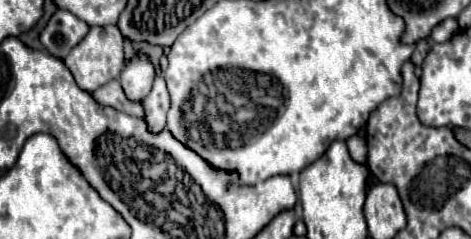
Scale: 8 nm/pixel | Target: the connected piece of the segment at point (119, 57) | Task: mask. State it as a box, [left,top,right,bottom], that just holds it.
[65,25,125,91]

